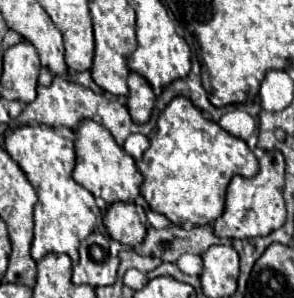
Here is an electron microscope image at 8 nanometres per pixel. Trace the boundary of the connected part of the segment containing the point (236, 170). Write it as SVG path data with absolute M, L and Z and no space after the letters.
M176 96L160 114L158 130L150 138L150 148L144 152L138 170L144 176L144 184L140 188L144 200L154 212L164 214L172 224L182 226L184 222L192 222L194 226L204 226L214 222L224 212L226 188L232 176L254 176L258 172L258 160L244 140L224 132L216 122L206 120L202 112L190 102L186 96Z

